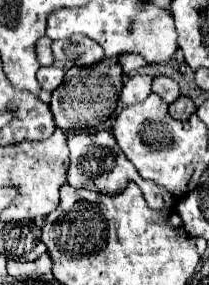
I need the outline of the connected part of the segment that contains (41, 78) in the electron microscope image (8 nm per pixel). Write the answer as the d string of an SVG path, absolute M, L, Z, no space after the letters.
M55 65L41 67L41 69L37 71L37 81L39 81L41 89L47 91L47 93L51 93L53 89L57 89L57 87L61 85L63 77L65 77L65 71L59 69L59 67L55 67Z

